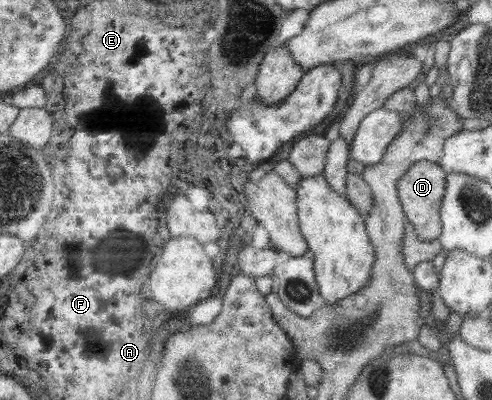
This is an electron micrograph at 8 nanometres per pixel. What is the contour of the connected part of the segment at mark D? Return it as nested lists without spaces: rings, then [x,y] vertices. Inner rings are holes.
[[[430,161],[412,163],[398,179],[397,191],[406,218],[413,224],[420,240],[430,242],[438,239],[442,232],[440,216],[441,202],[446,188],[446,174],[438,164]]]

